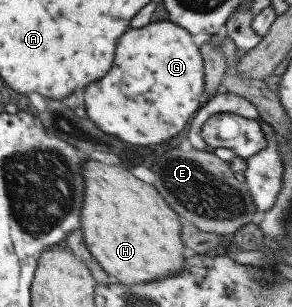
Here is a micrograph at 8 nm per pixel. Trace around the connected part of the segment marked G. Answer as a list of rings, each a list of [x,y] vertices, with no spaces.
[[[155,22],[145,28],[129,30],[123,38],[119,38],[111,72],[107,72],[103,80],[89,84],[85,90],[85,108],[89,120],[93,120],[99,130],[117,136],[123,142],[147,146],[163,142],[183,130],[189,116],[195,114],[201,104],[203,84],[203,58],[193,36],[171,22]]]

